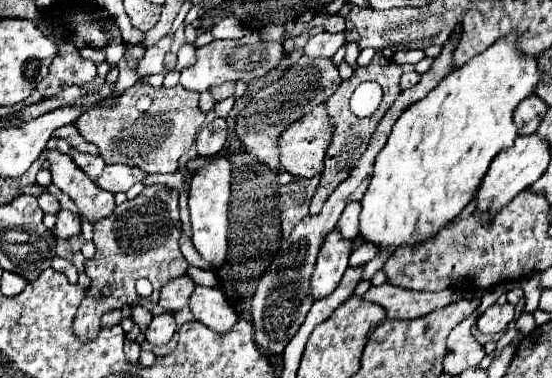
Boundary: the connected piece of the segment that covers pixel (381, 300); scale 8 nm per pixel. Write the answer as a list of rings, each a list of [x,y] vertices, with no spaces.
[[[382,284],[372,286],[364,294],[364,300],[380,304],[388,314],[388,320],[410,320],[426,316],[436,308],[444,308],[446,304],[452,304],[454,300],[458,300],[458,294],[454,290],[414,292],[392,284]]]

